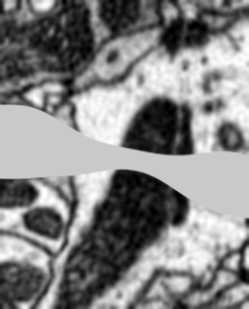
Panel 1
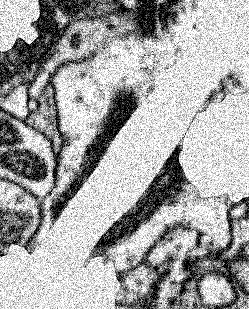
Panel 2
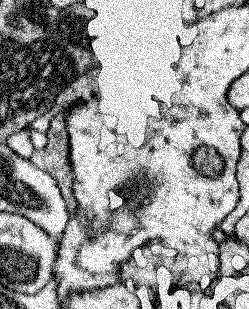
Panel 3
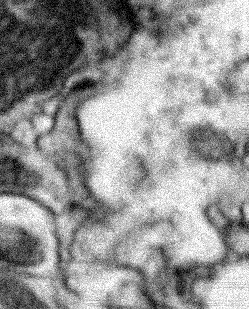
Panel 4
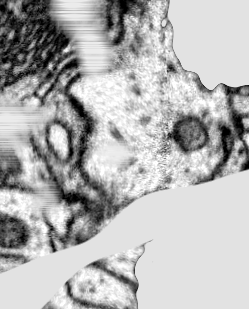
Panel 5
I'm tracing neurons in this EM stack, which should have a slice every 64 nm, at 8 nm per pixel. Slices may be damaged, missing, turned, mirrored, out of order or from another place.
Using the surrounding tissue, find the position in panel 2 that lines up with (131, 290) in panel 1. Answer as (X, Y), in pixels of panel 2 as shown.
(151, 245)

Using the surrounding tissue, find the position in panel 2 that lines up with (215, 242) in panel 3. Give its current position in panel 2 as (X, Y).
(227, 220)

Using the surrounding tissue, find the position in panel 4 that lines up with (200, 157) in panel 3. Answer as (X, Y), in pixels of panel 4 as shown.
(208, 140)

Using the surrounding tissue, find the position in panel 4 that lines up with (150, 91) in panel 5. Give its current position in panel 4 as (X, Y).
(155, 103)

